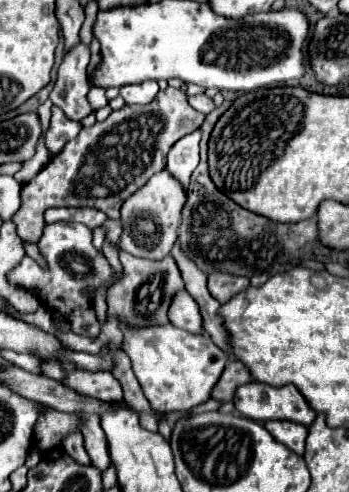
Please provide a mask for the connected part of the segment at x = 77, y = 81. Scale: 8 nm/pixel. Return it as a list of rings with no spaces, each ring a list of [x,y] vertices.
[[[79,44],[63,58],[59,66],[57,82],[51,90],[51,102],[65,112],[71,120],[83,120],[93,112],[91,104],[87,102],[87,92],[91,90],[87,78],[87,64],[89,64],[89,48]]]

